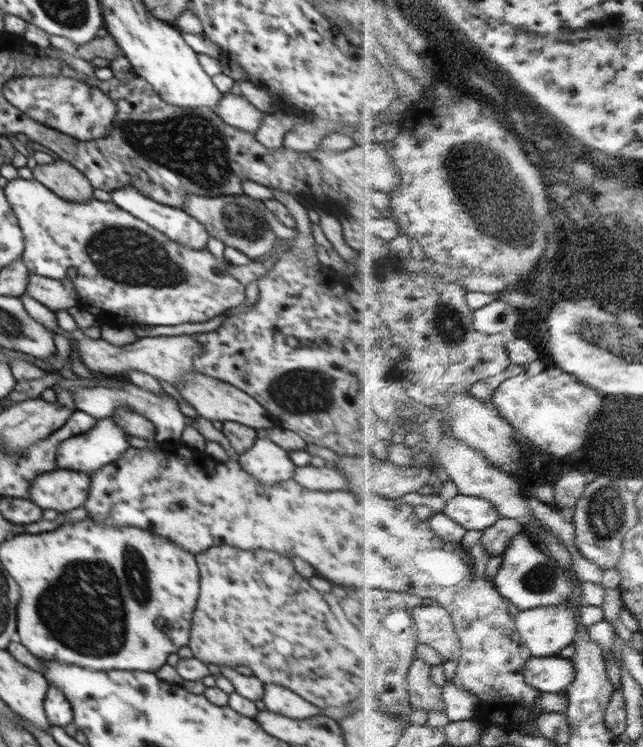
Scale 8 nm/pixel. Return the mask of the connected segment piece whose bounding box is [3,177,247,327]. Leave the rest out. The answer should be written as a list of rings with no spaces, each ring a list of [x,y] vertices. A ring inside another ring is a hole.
[[[20,177],[9,180],[3,191],[24,236],[22,259],[30,274],[72,284],[78,293],[79,304],[97,316],[102,324],[143,327],[206,322],[246,300],[246,286],[240,284],[207,248],[194,250],[171,241],[166,234],[112,201],[67,201],[36,179]]]

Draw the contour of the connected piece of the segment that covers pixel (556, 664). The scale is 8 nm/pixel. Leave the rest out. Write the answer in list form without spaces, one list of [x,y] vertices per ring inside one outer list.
[[[569,654],[532,656],[527,666],[527,681],[542,692],[564,693],[577,678],[577,666]]]

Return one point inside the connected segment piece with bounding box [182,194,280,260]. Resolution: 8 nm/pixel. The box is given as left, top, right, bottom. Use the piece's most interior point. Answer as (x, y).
(236, 220)

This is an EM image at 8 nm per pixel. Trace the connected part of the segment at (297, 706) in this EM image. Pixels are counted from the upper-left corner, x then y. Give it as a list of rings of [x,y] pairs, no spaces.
[[[264,684],[264,686],[266,686],[266,692],[264,692],[262,700],[266,708],[274,714],[296,719],[322,715],[322,709],[319,706],[304,700],[288,687],[278,684]]]

